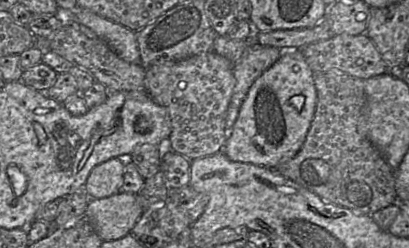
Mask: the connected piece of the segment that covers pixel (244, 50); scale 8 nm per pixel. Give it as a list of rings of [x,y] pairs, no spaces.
[[[253,34],[243,40],[217,36],[213,51],[233,63],[236,84],[226,113],[226,129],[230,134],[250,87],[265,70],[279,59],[281,49],[259,44]]]

